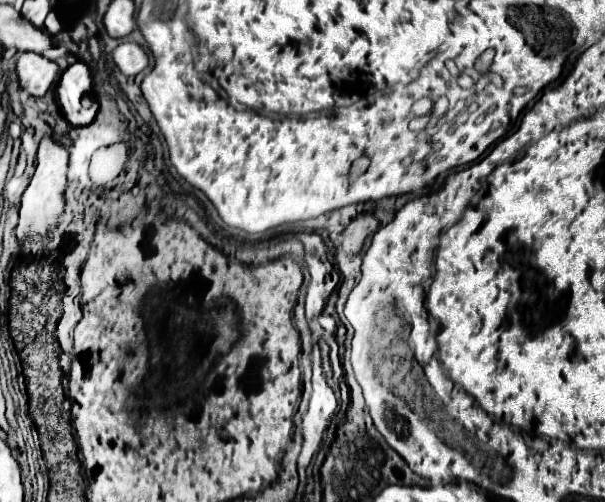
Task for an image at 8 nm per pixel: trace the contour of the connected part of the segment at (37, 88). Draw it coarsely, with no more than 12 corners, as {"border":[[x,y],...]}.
{"border":[[35,52],[17,58],[19,84],[31,96],[45,96],[61,72]]}

